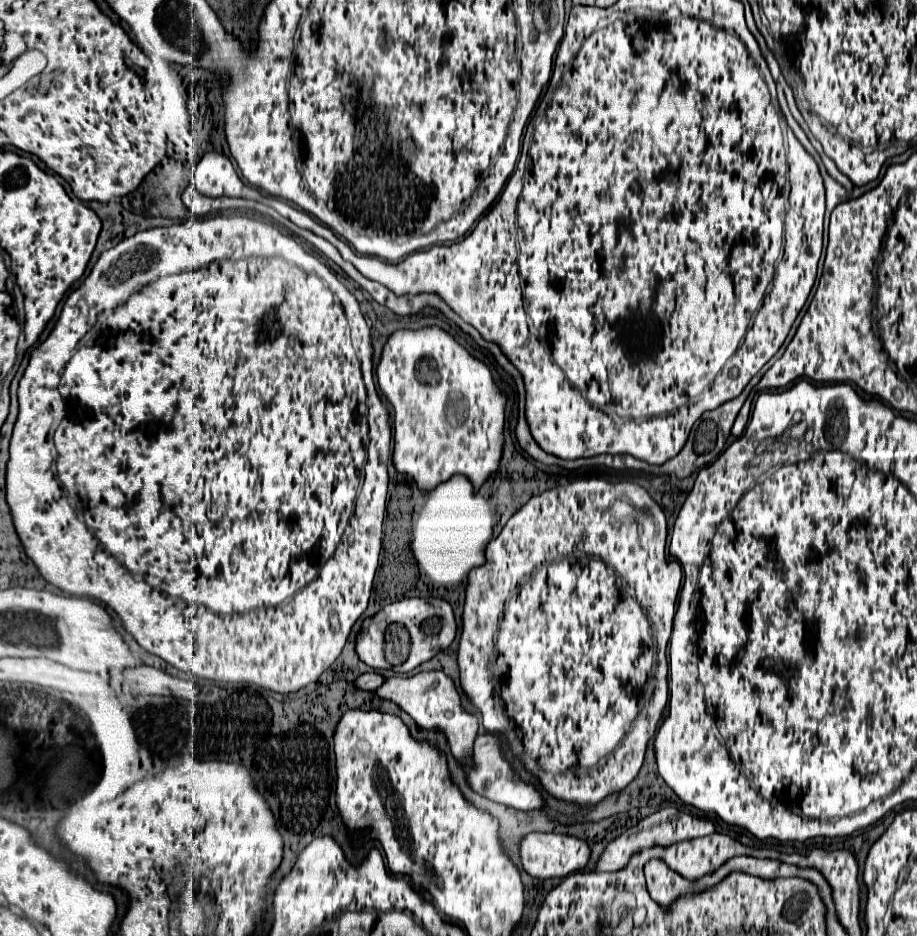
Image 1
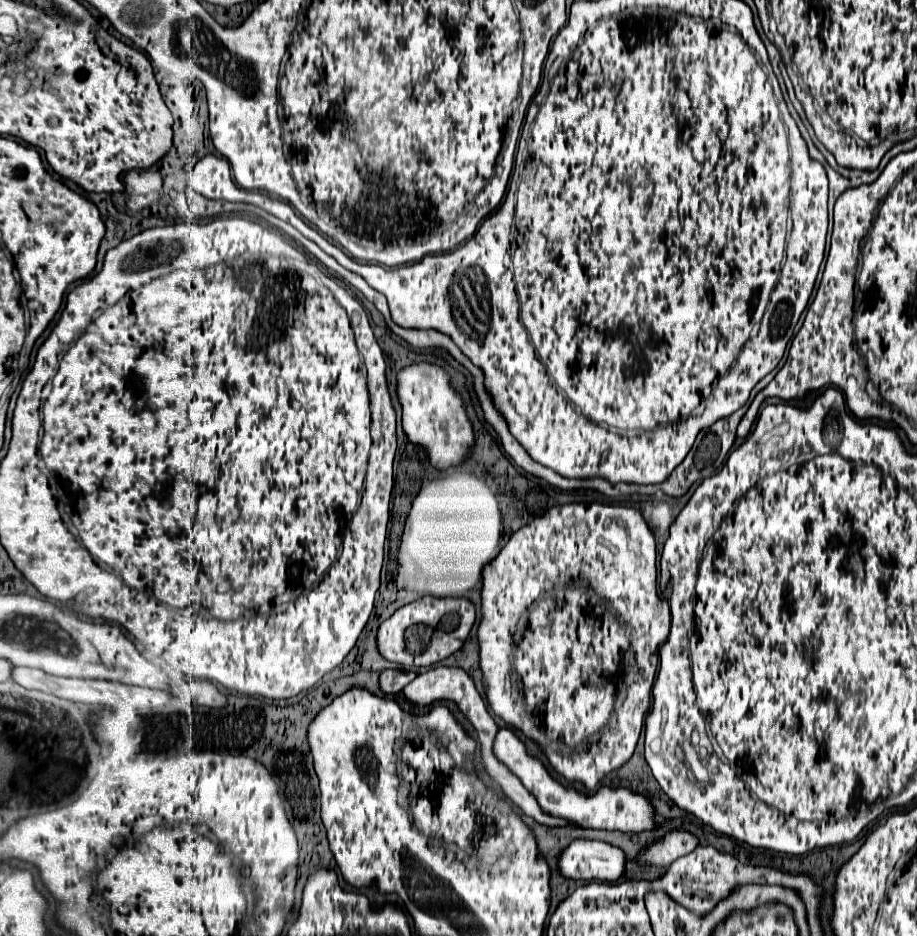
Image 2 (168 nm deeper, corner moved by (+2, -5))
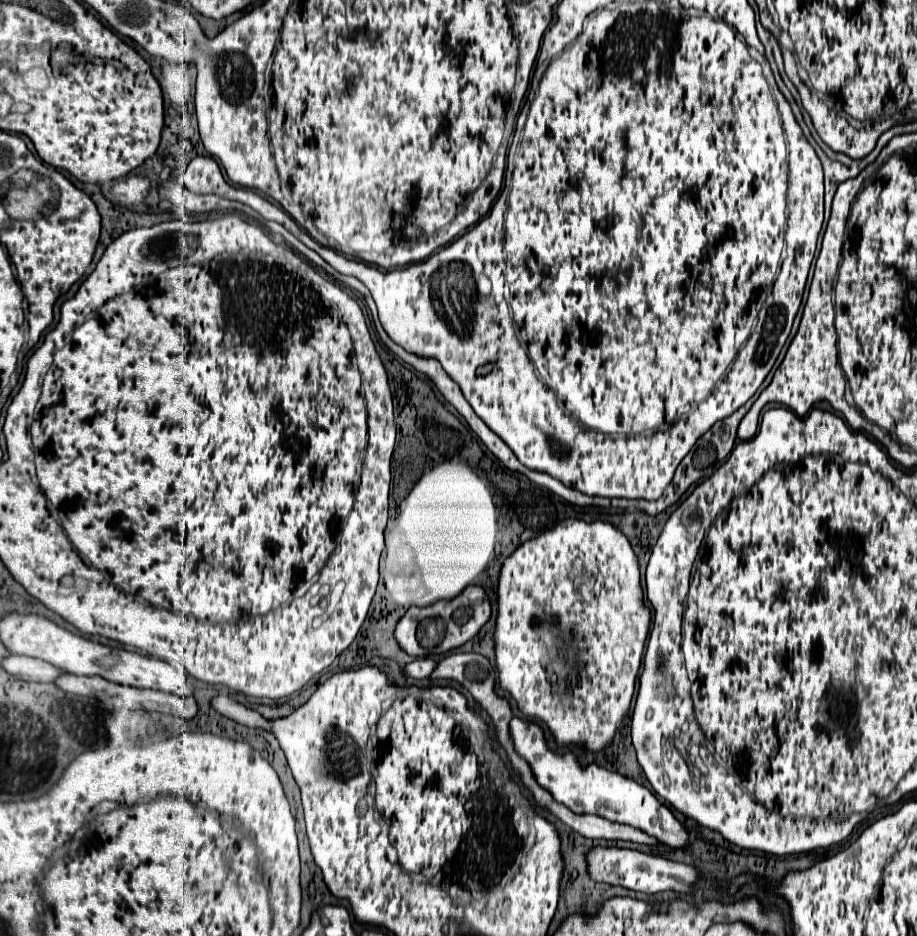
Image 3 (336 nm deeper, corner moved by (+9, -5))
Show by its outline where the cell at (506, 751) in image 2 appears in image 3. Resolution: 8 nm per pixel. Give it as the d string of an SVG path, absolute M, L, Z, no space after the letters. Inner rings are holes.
M513 718L511 720L511 734L515 740L515 750L521 754L529 764L537 778L537 782L553 794L557 802L563 802L567 808L571 808L577 814L599 814L611 822L621 822L629 826L639 826L647 834L659 838L663 844L671 848L685 848L691 844L689 830L681 820L675 818L675 814L661 804L651 790L637 784L635 780L621 776L619 772L611 772L607 768L601 768L597 764L581 766L577 756L573 752L557 754L549 748L549 740L543 732L543 728L537 722Z

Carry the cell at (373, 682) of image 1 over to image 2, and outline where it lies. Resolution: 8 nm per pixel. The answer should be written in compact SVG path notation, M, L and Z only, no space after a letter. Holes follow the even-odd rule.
M384 670L378 678L378 686L384 694L398 694L408 682L414 680L414 672L404 672L404 670Z

